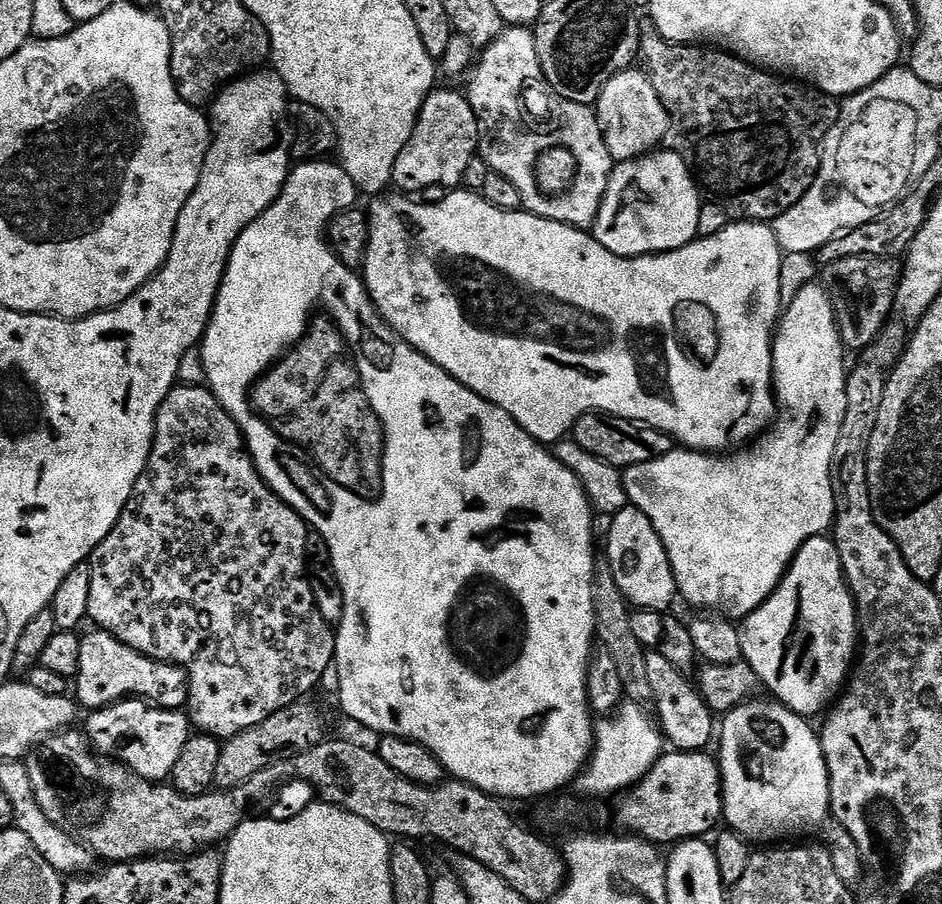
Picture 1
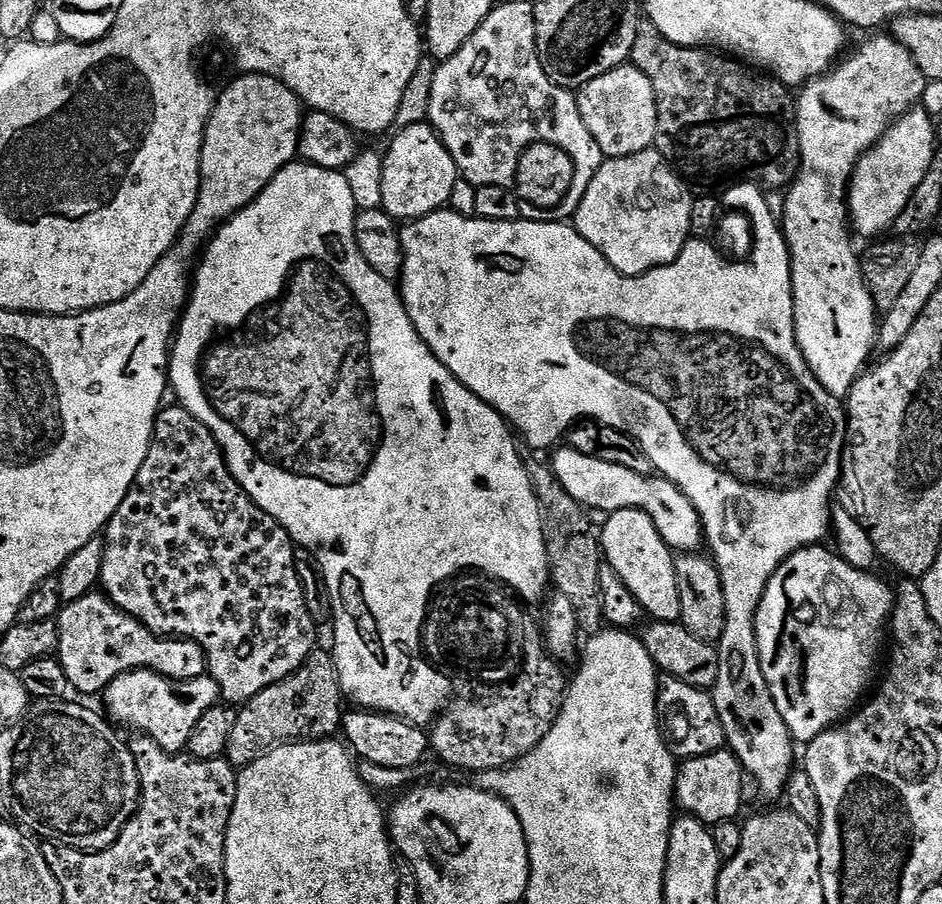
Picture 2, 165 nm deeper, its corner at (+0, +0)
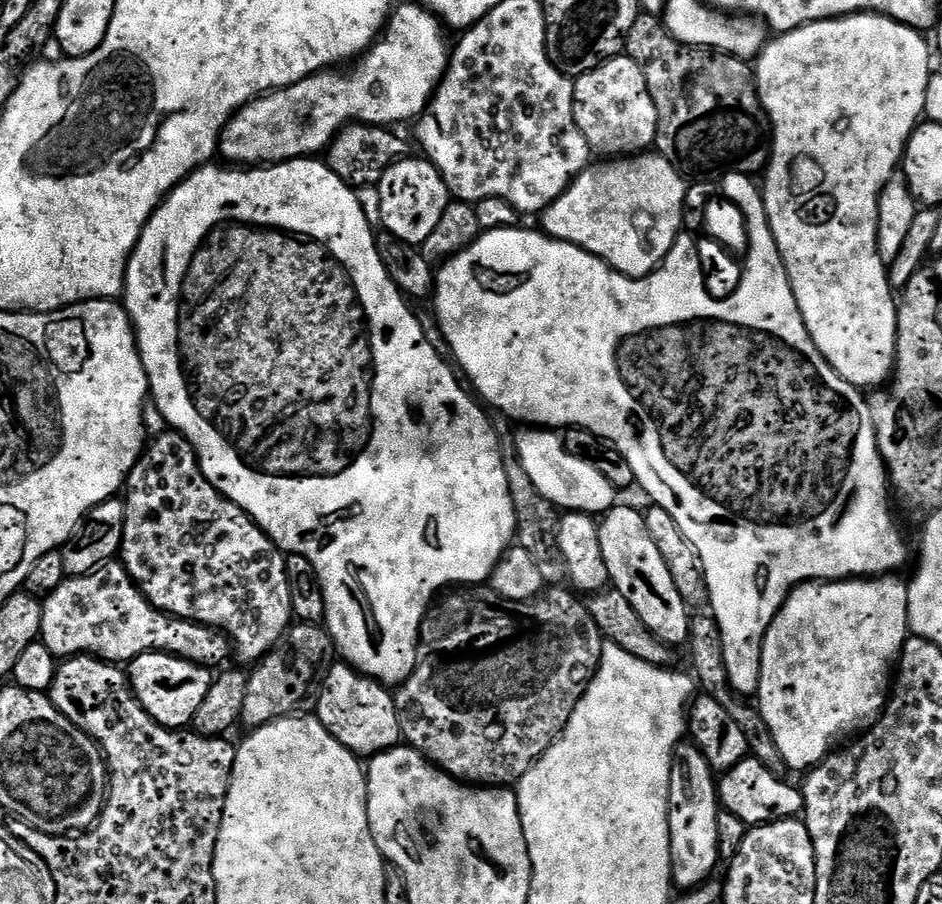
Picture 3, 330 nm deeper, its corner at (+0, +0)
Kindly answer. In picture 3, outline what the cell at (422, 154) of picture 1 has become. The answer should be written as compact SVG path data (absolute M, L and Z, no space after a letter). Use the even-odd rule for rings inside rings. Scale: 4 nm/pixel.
M405 158L394 162L382 174L378 185L380 191L380 220L383 231L402 238L402 242L420 246L437 229L442 214L450 201L450 193L442 174L427 158Z

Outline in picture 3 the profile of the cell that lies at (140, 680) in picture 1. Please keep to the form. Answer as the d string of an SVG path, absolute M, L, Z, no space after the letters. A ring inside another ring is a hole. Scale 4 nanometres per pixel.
M113 558L102 567L96 568L85 576L70 576L49 596L43 597L42 630L40 640L48 647L50 654L58 658L69 656L95 656L98 660L107 660L117 666L127 665L134 658L147 652L169 652L171 656L180 656L195 664L203 664L209 670L219 669L233 655L231 640L223 632L207 628L205 624L196 624L193 620L179 620L158 610L140 593L130 574L119 559Z

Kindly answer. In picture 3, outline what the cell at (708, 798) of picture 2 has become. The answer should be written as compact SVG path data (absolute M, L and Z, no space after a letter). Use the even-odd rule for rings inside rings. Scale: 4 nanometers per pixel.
M749 758L738 762L738 766L723 773L718 780L723 811L738 814L738 818L742 818L742 822L749 826L799 817L804 811L803 791L787 782L785 777L775 776L758 760Z

